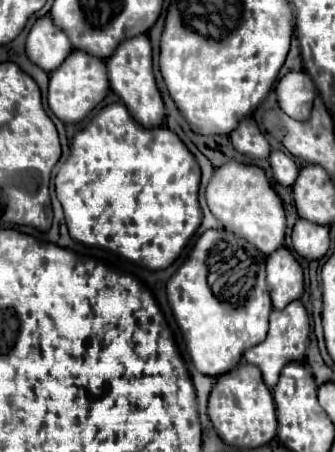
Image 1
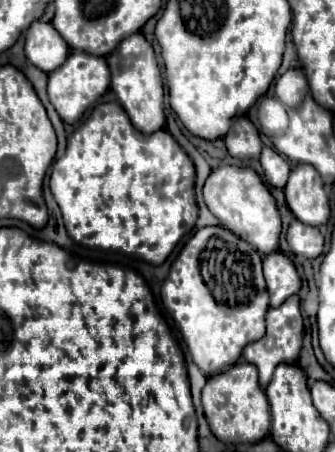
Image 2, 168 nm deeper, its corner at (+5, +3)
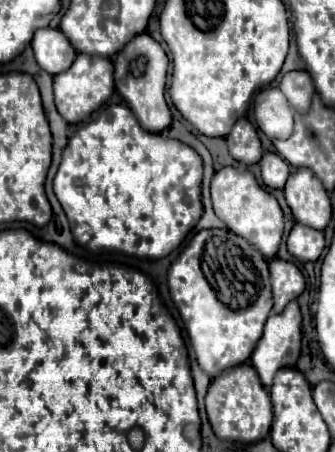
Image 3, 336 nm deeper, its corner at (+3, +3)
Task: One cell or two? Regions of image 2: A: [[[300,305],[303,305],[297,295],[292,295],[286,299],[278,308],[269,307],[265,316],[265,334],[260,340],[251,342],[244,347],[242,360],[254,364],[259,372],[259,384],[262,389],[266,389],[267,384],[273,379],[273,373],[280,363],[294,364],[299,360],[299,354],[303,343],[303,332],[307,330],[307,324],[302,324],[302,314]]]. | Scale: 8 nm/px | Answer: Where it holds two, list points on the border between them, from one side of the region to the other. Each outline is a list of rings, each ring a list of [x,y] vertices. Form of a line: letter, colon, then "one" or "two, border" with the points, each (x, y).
A: one

